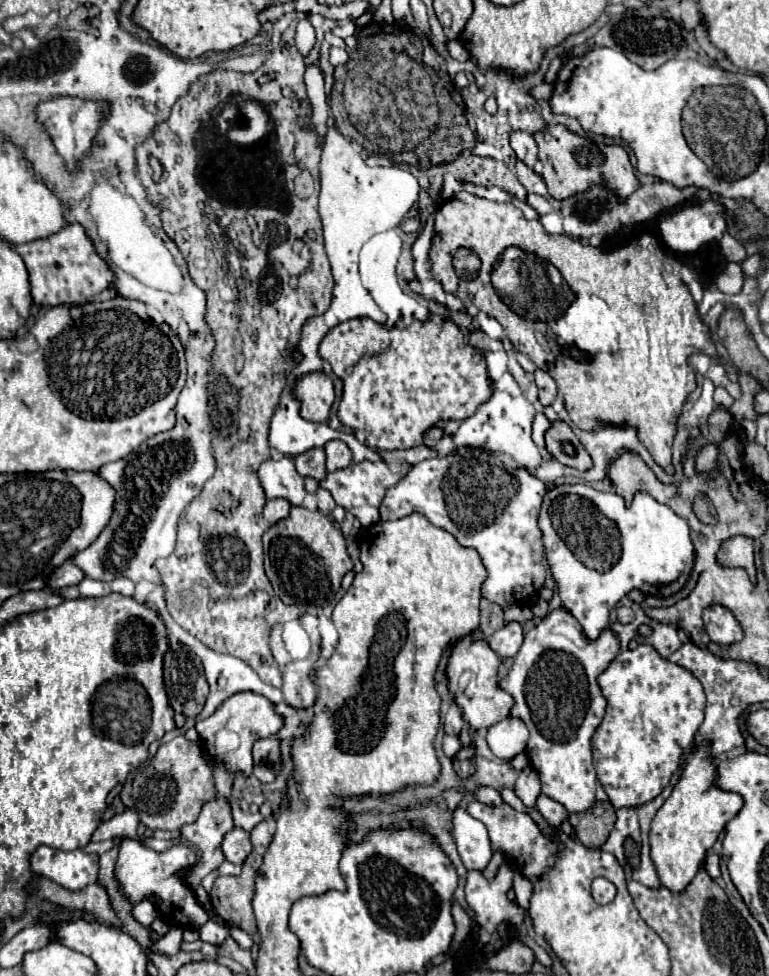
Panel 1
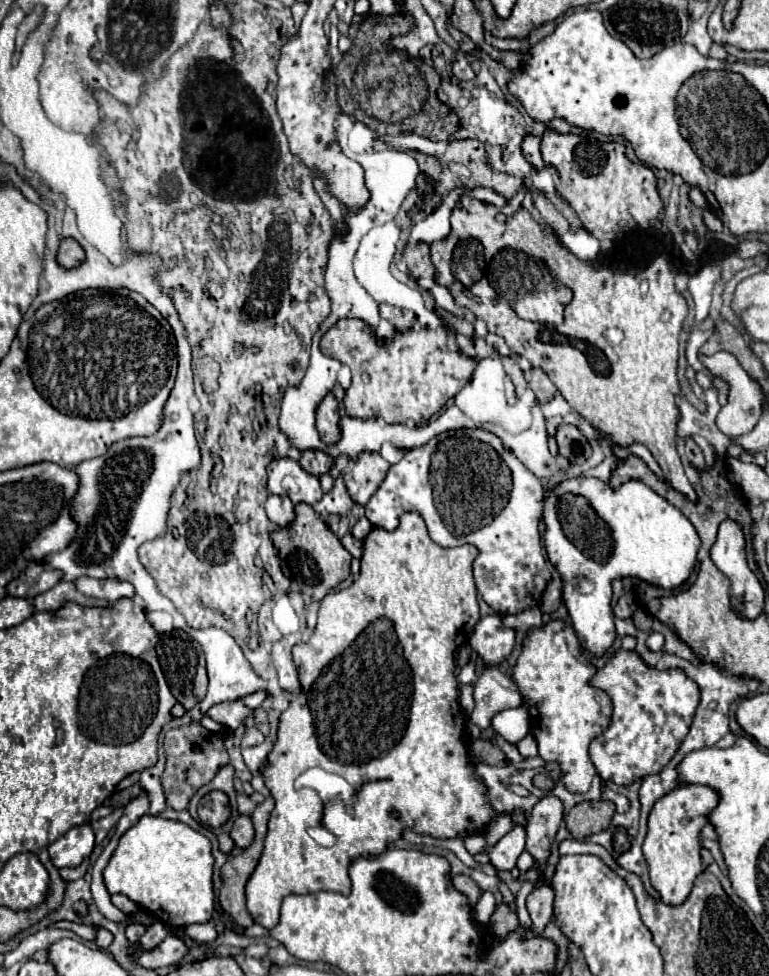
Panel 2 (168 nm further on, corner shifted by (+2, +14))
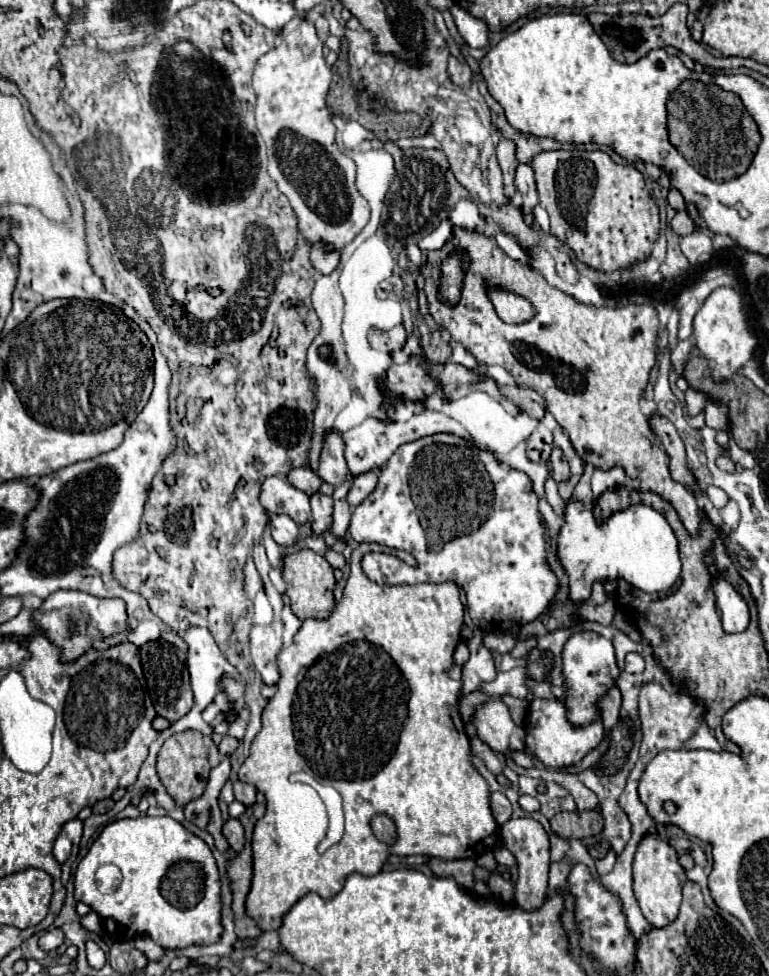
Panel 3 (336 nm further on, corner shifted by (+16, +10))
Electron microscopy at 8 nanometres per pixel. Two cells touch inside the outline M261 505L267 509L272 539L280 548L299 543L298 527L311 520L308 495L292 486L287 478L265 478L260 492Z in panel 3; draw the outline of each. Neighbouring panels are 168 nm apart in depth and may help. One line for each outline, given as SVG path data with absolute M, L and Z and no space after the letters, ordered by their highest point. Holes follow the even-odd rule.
M265 478L261 486L260 501L267 513L287 515L298 525L311 520L312 510L308 495L292 486L287 478Z
M269 514L272 539L280 548L292 547L299 543L299 525L287 515Z

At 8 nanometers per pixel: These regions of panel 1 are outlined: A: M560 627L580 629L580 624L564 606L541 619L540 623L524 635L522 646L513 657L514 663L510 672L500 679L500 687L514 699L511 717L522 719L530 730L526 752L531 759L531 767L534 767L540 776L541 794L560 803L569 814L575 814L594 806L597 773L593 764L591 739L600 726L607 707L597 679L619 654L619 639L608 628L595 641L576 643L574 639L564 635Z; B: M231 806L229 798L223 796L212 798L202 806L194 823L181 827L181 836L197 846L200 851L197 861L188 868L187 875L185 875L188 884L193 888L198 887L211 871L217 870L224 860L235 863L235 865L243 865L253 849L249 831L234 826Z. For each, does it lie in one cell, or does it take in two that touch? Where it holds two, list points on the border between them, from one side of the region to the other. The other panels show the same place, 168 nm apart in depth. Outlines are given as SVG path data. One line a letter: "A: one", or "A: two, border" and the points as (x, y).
A: one
B: two, border (234, 827), (223, 837), (221, 843), (221, 849), (226, 859)

